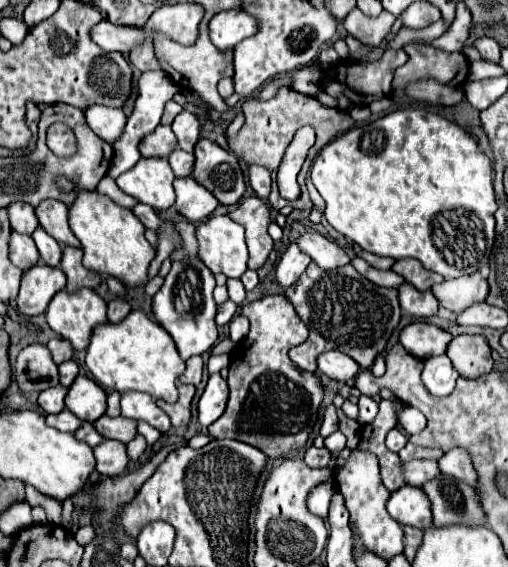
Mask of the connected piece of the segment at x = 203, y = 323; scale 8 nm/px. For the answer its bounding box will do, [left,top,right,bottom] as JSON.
[152,256,218,360]

